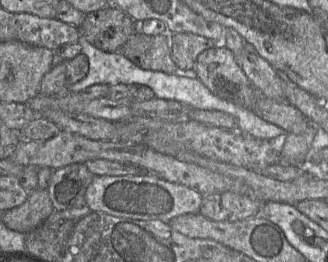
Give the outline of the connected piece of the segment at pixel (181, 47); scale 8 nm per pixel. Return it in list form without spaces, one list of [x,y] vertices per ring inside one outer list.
[[[193,33],[170,34],[171,57],[177,71],[193,72],[198,56],[218,44],[220,43]]]

